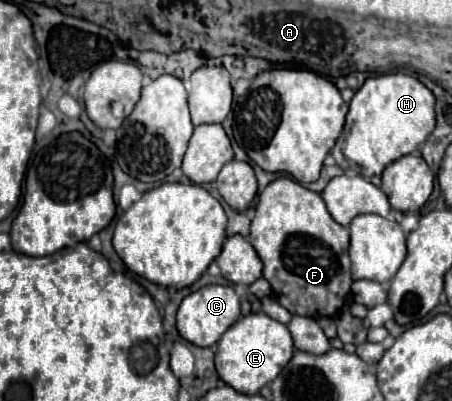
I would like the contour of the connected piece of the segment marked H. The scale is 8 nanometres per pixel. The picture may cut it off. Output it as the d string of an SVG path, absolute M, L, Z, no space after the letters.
M388 73L388 75L380 75L380 77L368 77L366 83L354 93L354 97L350 101L350 111L348 111L346 121L352 123L352 127L348 133L344 133L340 137L340 141L332 153L336 153L336 159L344 169L358 165L360 173L368 179L372 175L382 175L386 165L416 151L418 145L424 143L426 137L432 133L432 129L436 125L435 103L436 99L432 95L432 91L426 85L422 85L416 77L410 77L404 73Z

